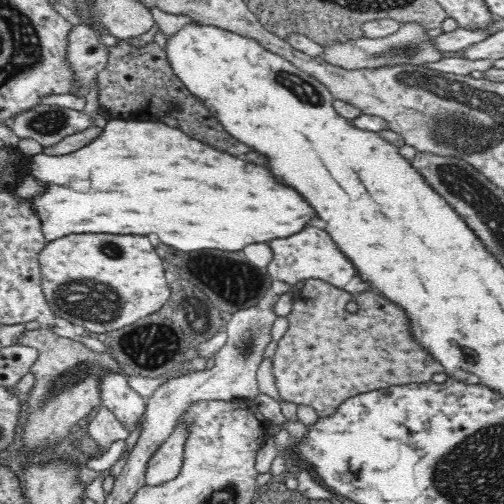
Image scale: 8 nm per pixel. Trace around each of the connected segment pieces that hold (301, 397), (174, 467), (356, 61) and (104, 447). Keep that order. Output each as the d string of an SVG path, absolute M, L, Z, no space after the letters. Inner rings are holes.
M317 278L305 280L304 288L295 294L292 312L286 317L289 328L278 341L272 356L280 400L312 406L319 418L330 418L342 402L354 395L389 386L428 382L433 374L444 371L442 363L414 337L406 310L372 291L350 297L346 291L328 282ZM352 299L358 304L356 312L346 310L346 304Z
M180 421L173 428L166 442L156 450L156 454L148 461L145 474L146 485L162 486L180 474L188 434L190 434L190 423L186 423L186 421Z
M404 23L399 32L391 34L387 38L367 38L365 35L359 34L344 43L324 47L324 58L334 65L348 69L372 68L384 65L422 65L423 62L438 62L442 60L442 53L434 49L432 38L426 36L425 31L426 28L420 27L416 23Z
M102 405L102 409L88 425L89 436L95 440L95 453L93 458L102 458L109 450L110 443L113 441L123 441L128 435L127 429L124 428L117 420L114 414Z

